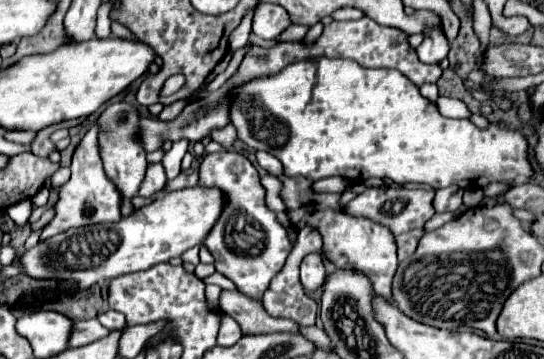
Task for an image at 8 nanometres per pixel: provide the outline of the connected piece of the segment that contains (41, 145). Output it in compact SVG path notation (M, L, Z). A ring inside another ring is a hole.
M71 120L71 122L63 122L63 124L57 124L57 126L49 126L49 128L41 130L41 132L37 132L35 142L31 144L31 152L33 152L35 156L39 156L39 158L47 158L51 152L55 152L55 150L57 150L57 148L55 148L55 144L49 140L49 134L51 134L53 130L61 128L61 126L69 128L69 126L75 126L75 124L79 124L79 122L81 122L81 120Z

